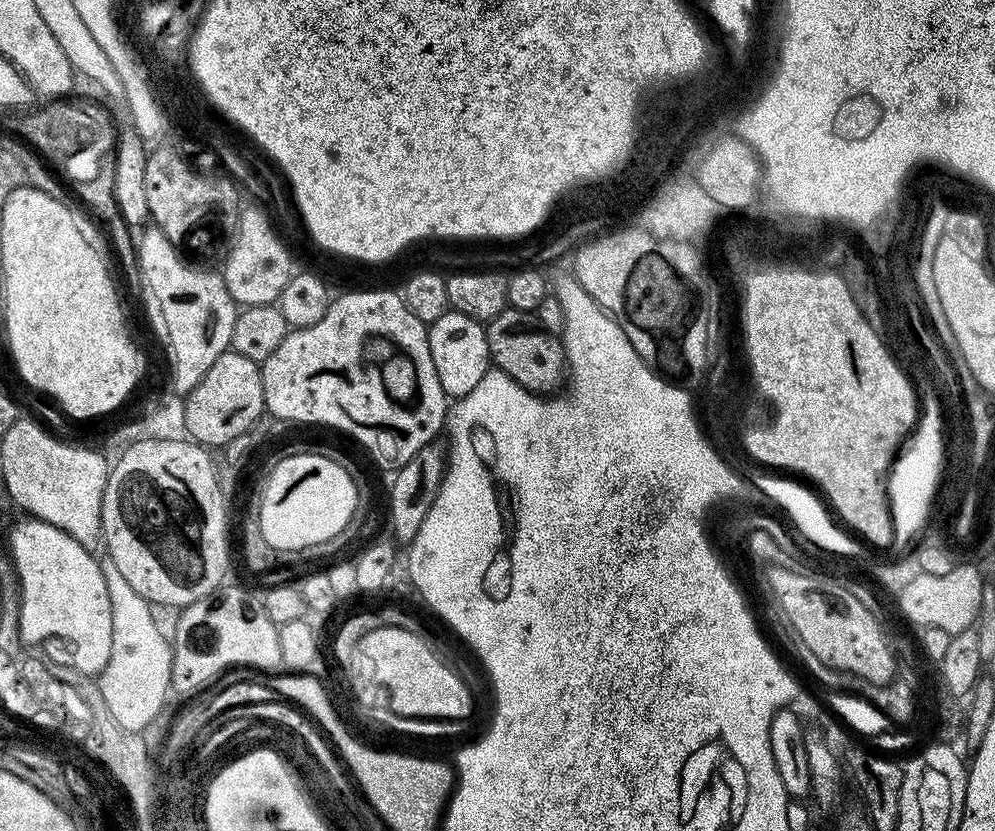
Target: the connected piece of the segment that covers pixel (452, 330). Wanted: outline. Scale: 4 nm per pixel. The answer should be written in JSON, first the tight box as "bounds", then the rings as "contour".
{"bounds":[427,310,489,398],"contour":[[[445,310],[438,319],[427,325],[430,358],[434,358],[434,370],[438,370],[438,382],[449,398],[468,396],[482,378],[489,375],[488,334],[485,325],[455,310]]]}

